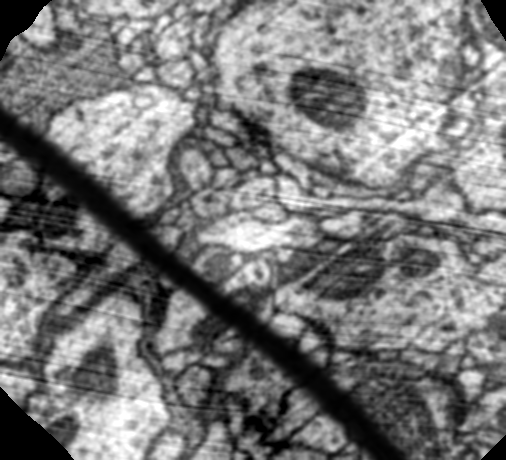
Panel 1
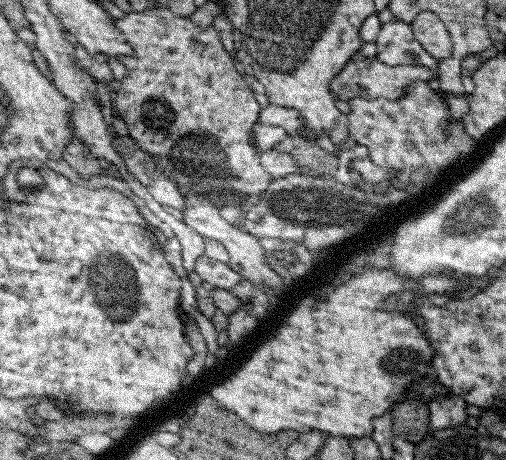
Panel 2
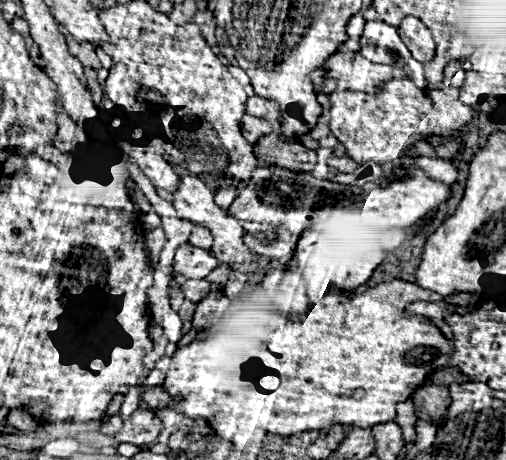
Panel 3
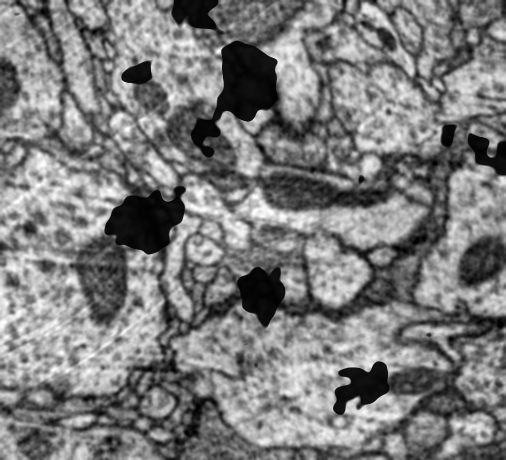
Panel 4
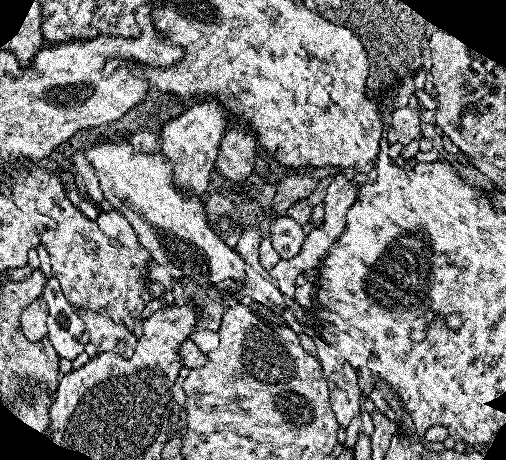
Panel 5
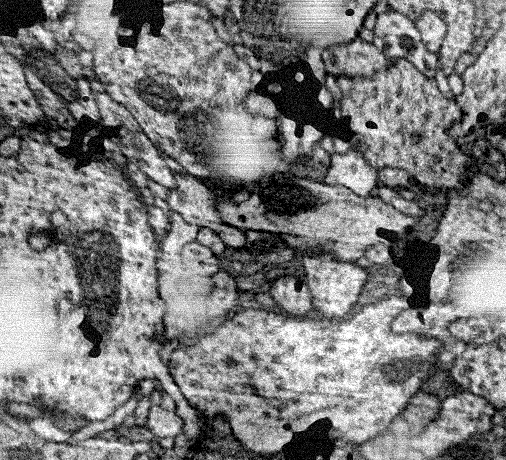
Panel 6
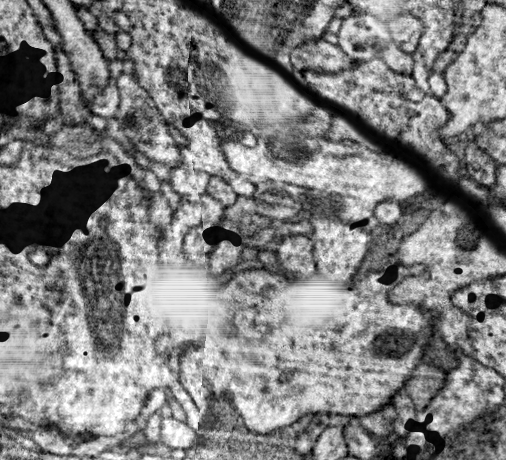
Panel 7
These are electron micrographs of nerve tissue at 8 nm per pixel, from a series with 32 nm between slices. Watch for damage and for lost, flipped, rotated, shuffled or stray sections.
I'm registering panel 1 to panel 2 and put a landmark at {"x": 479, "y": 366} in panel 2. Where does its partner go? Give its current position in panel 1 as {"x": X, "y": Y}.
{"x": 1, "y": 272}

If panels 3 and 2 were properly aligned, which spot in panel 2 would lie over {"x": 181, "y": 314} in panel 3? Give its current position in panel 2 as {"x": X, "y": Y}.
{"x": 215, "y": 322}

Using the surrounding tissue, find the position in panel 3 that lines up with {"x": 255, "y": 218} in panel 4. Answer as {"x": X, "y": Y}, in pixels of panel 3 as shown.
{"x": 246, "y": 221}

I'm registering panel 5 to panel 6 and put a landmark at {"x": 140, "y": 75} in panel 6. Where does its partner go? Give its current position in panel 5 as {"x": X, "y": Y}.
{"x": 297, "y": 428}

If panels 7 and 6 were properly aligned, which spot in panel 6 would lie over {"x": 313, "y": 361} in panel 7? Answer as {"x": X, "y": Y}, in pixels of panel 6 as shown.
{"x": 315, "y": 388}

